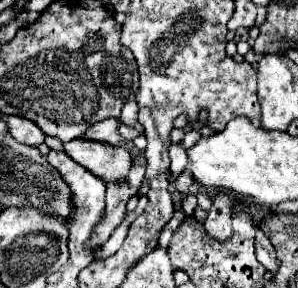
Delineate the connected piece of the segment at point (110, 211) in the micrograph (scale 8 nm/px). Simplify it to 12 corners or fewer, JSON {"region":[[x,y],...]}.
{"region":[[144,155],[126,181],[106,185],[104,217],[86,241],[102,247],[126,215],[128,199],[144,183]]}

